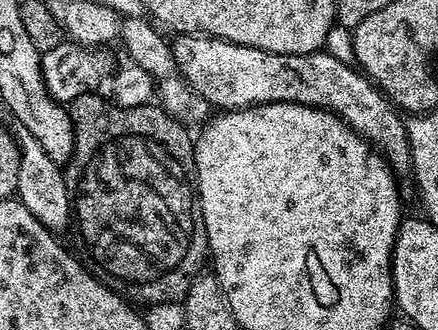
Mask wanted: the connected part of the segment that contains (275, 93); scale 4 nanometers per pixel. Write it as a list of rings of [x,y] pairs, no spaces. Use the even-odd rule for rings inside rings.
[[[201,33],[177,34],[173,38],[172,46],[175,65],[182,80],[203,96],[212,107],[229,111],[246,109],[249,105],[283,101],[310,105],[313,109],[325,109],[336,114],[344,124],[352,126],[364,140],[369,141],[385,157],[395,174],[411,172],[410,140],[403,114],[399,112],[394,102],[353,64],[345,65],[340,58],[333,57],[332,54],[326,53],[327,51],[304,55],[280,55],[272,51],[260,51],[260,47],[244,47],[240,43],[232,43],[219,37],[208,37]]]

